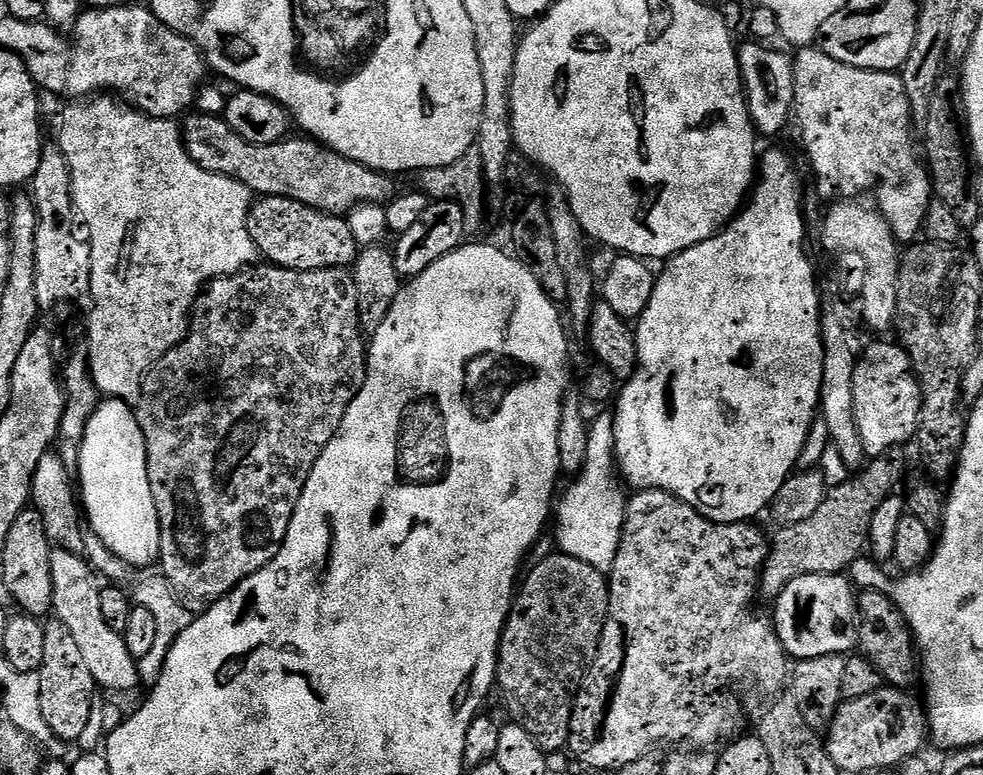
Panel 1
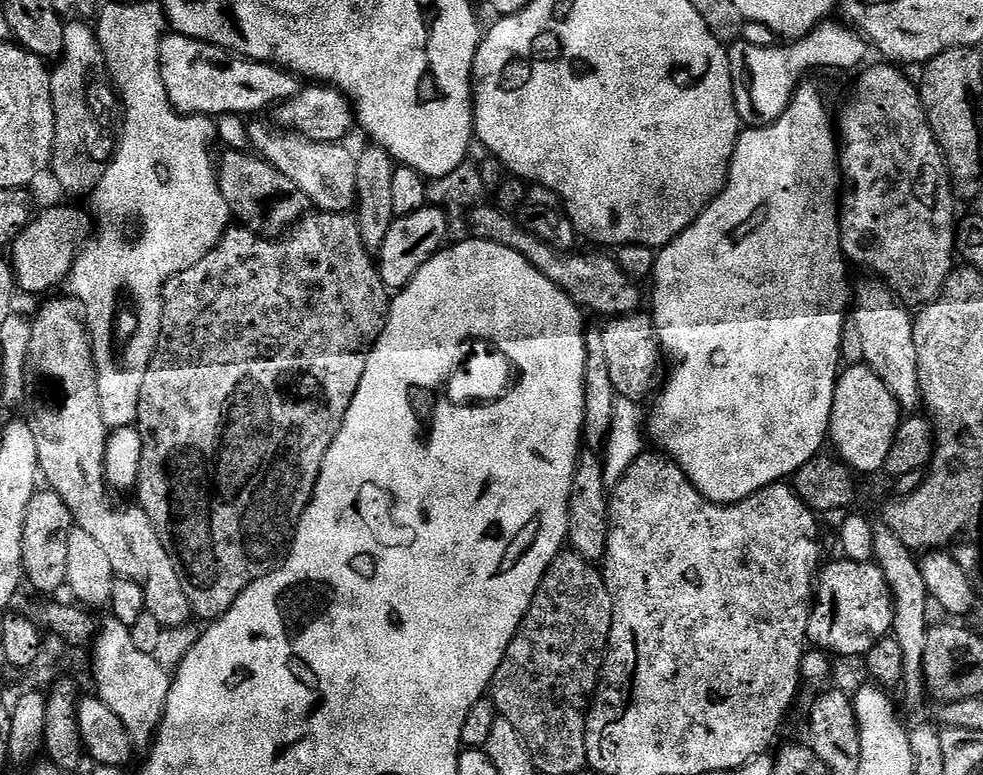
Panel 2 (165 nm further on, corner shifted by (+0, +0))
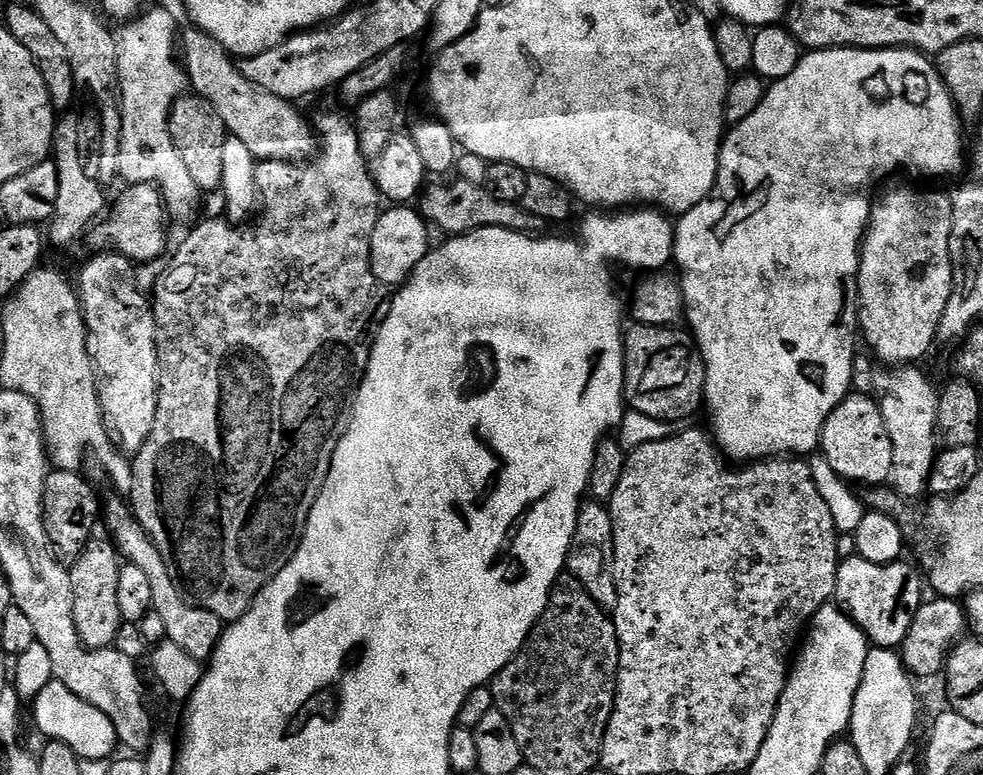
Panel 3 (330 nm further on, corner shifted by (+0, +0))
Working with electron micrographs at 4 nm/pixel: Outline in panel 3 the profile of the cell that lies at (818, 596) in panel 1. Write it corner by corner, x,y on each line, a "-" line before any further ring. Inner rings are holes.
857,554
851,556
849,560
841,559
836,565
835,603
844,609
844,613
864,631
875,647
899,649
922,607
921,573
919,576
903,562
875,564

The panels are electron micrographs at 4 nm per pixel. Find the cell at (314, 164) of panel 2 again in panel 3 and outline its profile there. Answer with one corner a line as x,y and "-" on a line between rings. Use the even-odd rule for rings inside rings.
195,26
189,29
178,44
183,70
188,75
191,91
218,110
218,118
222,118
227,135
243,142
257,161
303,161
317,147
318,140
313,125
309,121
307,124
303,114
296,109
299,107
293,101
270,94
270,90
262,90
262,86
254,86
218,41

